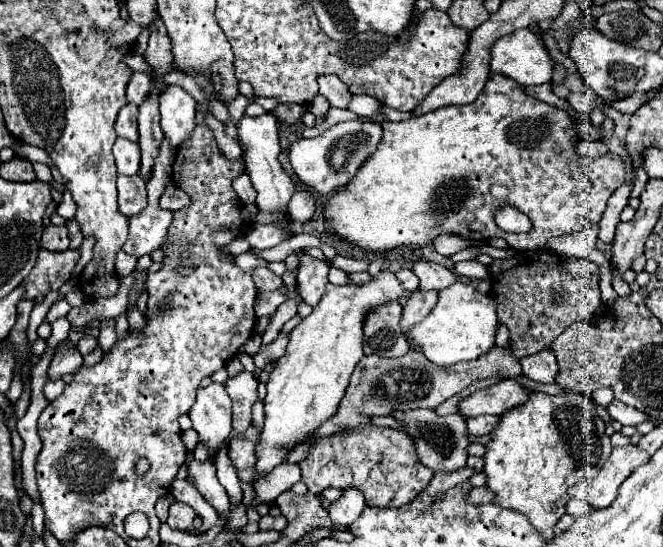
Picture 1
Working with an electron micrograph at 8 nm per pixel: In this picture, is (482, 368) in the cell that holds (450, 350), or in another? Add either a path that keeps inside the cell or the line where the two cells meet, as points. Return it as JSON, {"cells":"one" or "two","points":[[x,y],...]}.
{"cells":"two","points":[[411,350],[419,351],[426,359],[435,363],[435,366],[449,367],[461,362],[479,359],[488,351],[493,350],[495,346]]}

